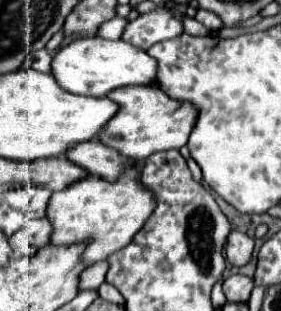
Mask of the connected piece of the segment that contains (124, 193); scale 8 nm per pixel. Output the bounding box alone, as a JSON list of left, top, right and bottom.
[46,166,154,266]

